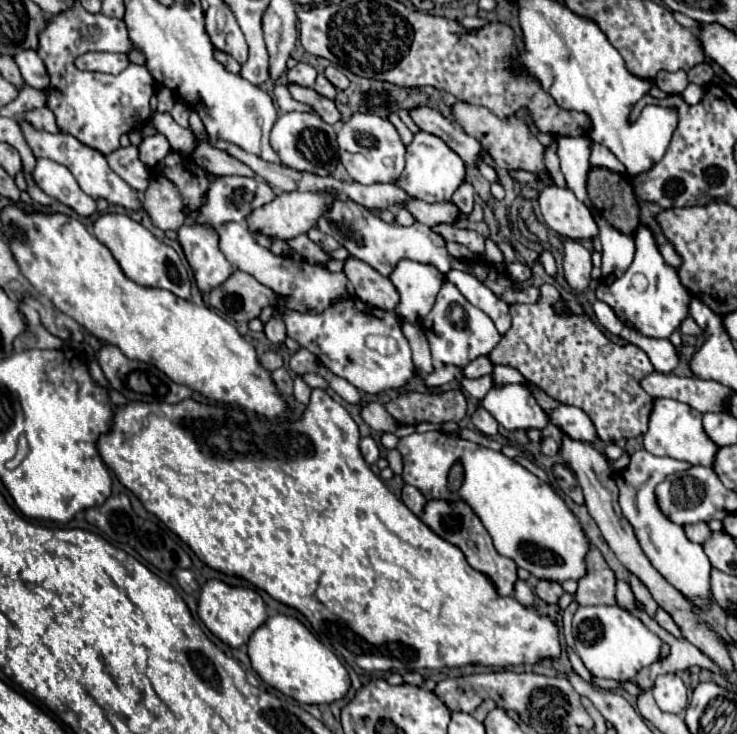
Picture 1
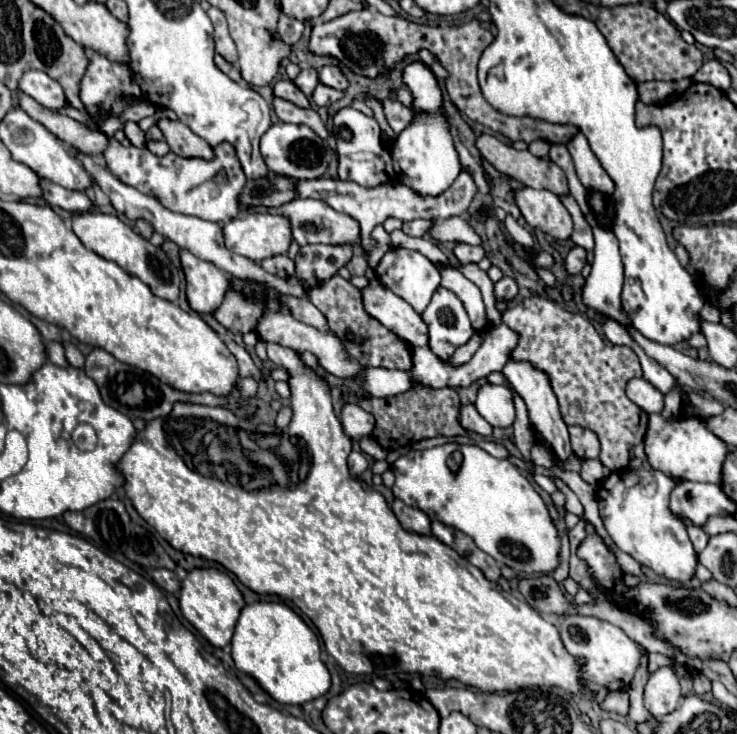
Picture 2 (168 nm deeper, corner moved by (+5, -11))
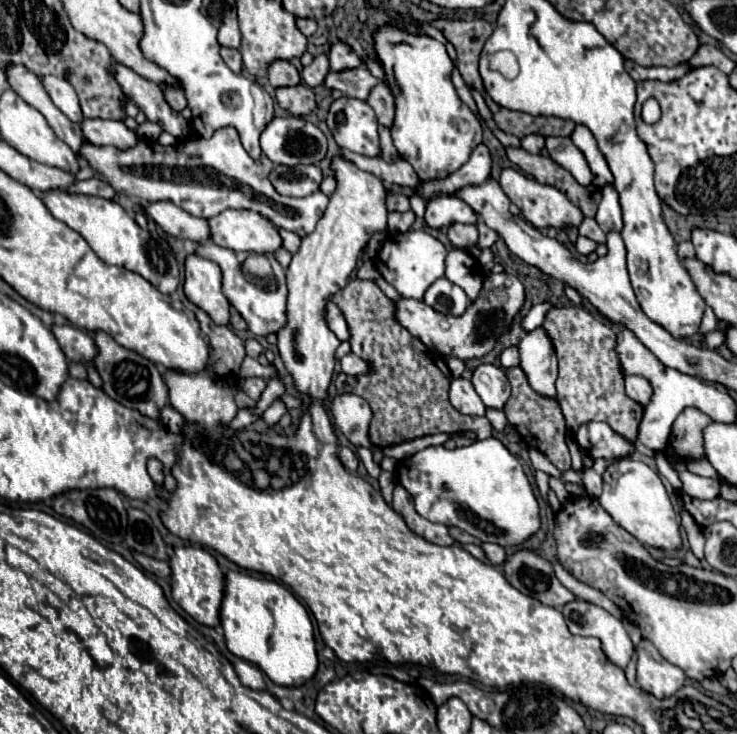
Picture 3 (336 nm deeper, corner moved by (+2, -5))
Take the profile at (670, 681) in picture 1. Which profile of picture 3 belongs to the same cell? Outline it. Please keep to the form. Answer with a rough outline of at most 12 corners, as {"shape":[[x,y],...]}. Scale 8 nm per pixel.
{"shape":[[649,640],[637,650],[637,684],[663,700],[685,684]]}

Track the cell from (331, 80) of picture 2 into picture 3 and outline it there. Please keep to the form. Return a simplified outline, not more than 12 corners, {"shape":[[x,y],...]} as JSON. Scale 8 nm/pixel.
{"shape":[[335,42],[329,50],[331,70],[357,68],[363,60],[349,44]]}

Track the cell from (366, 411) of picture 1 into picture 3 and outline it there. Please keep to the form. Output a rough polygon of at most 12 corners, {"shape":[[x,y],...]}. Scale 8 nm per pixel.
{"shape":[[337,394],[331,414],[353,446],[371,448],[371,408],[357,394]]}

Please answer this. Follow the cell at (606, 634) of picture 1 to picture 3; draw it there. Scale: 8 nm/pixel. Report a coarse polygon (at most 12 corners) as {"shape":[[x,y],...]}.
{"shape":[[583,600],[561,612],[571,634],[599,638],[625,668],[633,644],[621,620]]}

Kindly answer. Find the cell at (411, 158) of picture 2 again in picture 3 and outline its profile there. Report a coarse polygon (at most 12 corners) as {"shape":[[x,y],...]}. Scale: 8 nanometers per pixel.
{"shape":[[373,34],[395,96],[391,138],[427,180],[459,170],[481,122],[441,42]]}

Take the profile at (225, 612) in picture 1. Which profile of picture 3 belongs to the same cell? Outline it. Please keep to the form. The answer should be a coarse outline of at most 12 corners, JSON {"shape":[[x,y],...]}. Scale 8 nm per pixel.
{"shape":[[199,546],[175,548],[171,596],[199,624],[219,624],[223,572]]}

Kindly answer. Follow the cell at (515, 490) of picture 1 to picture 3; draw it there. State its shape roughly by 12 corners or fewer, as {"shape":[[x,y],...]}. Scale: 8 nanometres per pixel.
{"shape":[[495,436],[397,464],[417,512],[503,548],[539,530]]}

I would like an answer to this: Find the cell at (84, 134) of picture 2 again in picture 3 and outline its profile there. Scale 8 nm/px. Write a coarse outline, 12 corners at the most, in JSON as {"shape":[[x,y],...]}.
{"shape":[[83,120],[83,136],[129,150],[139,140],[119,120]]}

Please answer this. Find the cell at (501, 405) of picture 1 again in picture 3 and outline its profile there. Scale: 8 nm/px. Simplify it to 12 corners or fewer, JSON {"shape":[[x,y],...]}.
{"shape":[[479,364],[473,388],[489,408],[503,408],[511,396],[505,370]]}

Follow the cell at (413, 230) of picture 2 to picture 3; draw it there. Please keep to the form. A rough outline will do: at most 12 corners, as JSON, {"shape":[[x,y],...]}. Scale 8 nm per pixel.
{"shape":[[457,196],[427,200],[431,228],[475,224],[479,216]]}

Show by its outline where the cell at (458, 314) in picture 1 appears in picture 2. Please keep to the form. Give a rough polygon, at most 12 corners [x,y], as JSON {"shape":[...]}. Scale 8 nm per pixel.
{"shape":[[434,292],[422,320],[442,362],[476,334],[460,298]]}

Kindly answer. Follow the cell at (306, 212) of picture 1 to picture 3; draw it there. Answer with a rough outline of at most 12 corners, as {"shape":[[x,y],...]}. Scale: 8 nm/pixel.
{"shape":[[223,210],[211,242],[235,252],[281,248],[277,228],[251,210]]}

